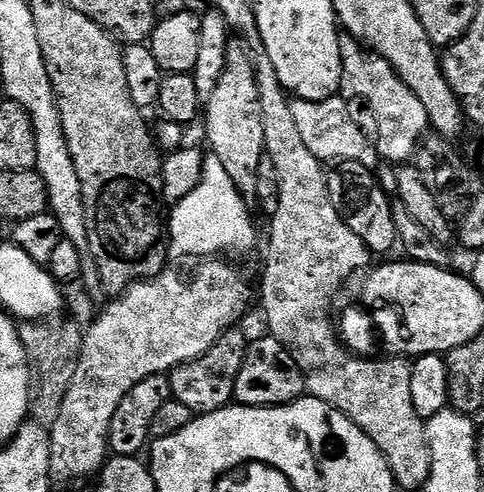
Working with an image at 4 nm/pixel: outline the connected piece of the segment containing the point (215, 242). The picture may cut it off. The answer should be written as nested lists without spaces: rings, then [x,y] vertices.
[[[214,157],[204,158],[203,176],[201,185],[185,197],[185,201],[174,204],[169,211],[169,251],[172,256],[180,255],[187,259],[190,255],[203,255],[199,257],[223,257],[226,251],[236,251],[243,255],[255,247],[255,227],[251,224],[251,211],[247,208],[248,200],[237,189],[233,183],[233,177],[225,173],[225,165]]]

